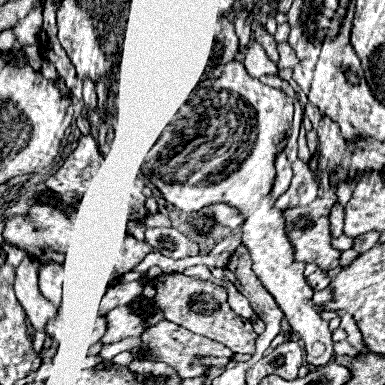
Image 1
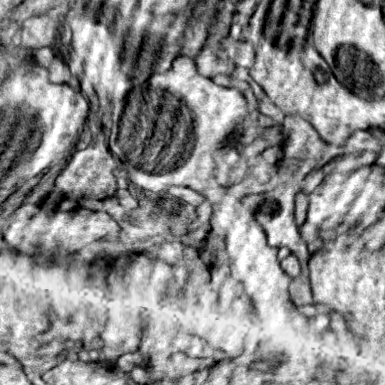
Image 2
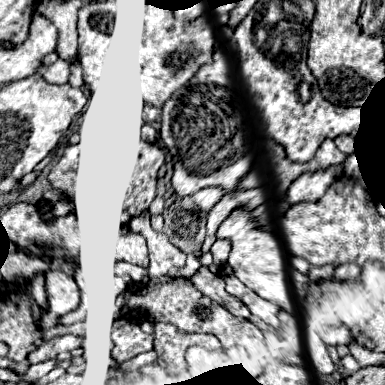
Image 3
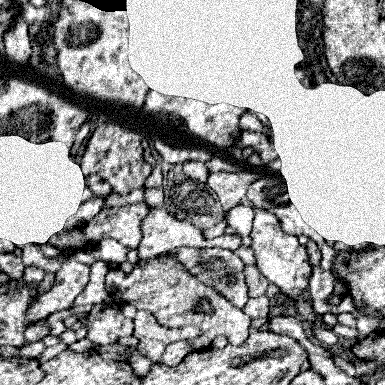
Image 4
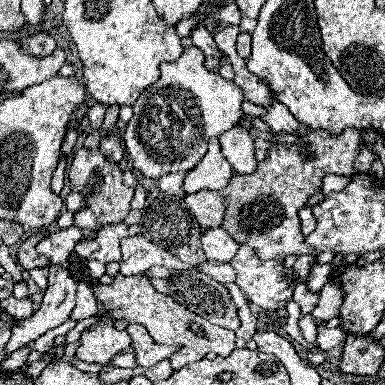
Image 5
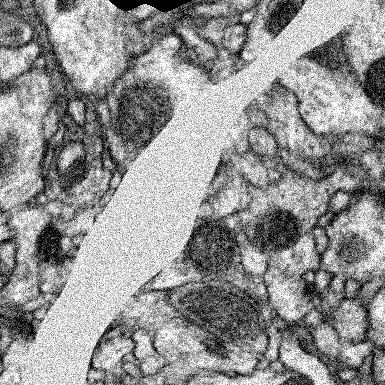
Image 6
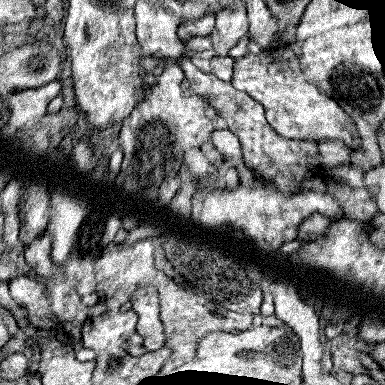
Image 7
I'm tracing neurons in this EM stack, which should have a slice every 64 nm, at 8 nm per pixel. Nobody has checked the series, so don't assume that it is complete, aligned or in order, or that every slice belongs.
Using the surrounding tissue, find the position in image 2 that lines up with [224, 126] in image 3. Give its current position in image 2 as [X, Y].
[161, 135]

